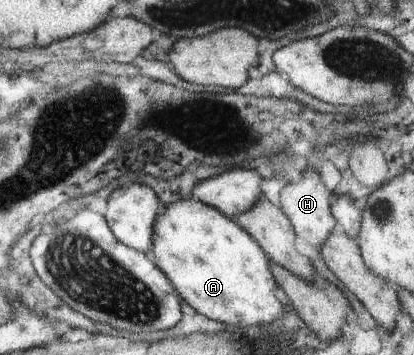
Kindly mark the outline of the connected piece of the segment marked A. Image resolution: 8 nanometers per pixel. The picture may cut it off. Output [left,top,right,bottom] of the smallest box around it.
[149,196,284,327]

